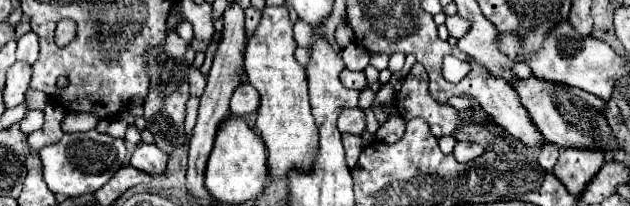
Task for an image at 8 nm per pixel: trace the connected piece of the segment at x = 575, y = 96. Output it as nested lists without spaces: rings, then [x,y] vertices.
[[[534,76],[520,80],[516,84],[516,92],[530,112],[532,122],[550,144],[560,148],[578,146],[582,150],[602,150],[602,154],[610,152],[610,146],[614,146],[614,134],[610,134],[610,126],[606,126],[606,114],[602,114],[602,110],[606,110],[606,102],[602,98],[564,84],[542,82]]]

